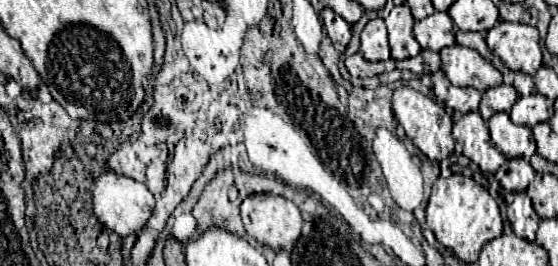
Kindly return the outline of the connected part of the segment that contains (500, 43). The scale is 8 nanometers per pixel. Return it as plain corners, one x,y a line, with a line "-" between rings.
497,22
485,36
489,50
513,72
535,74
541,68
539,34
533,26

